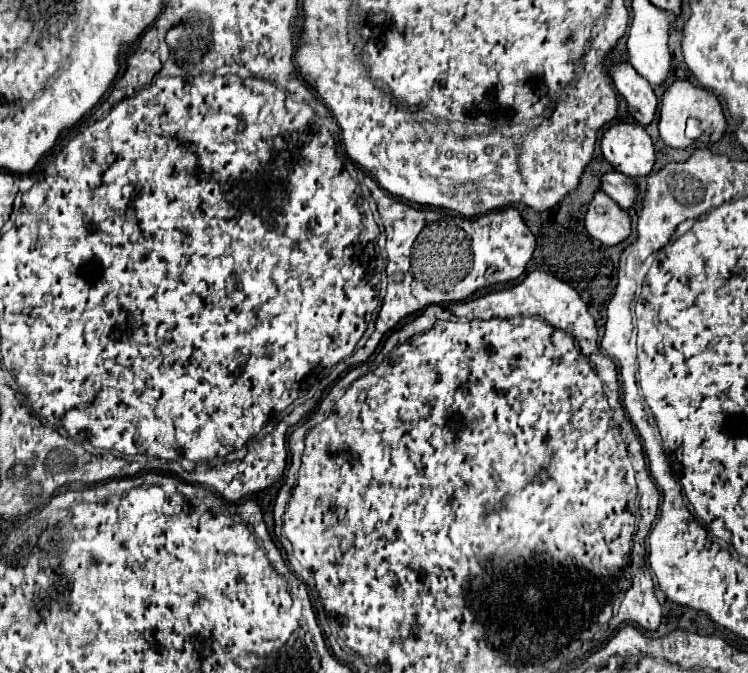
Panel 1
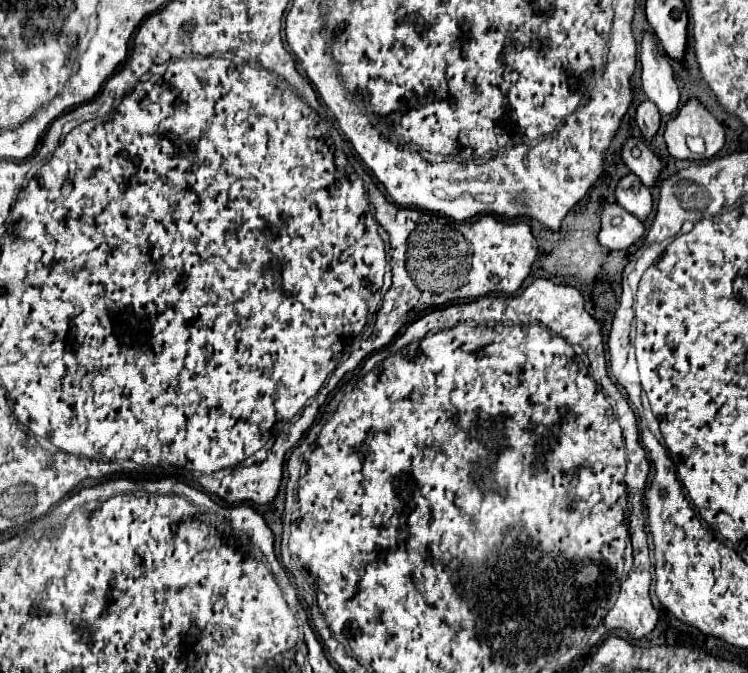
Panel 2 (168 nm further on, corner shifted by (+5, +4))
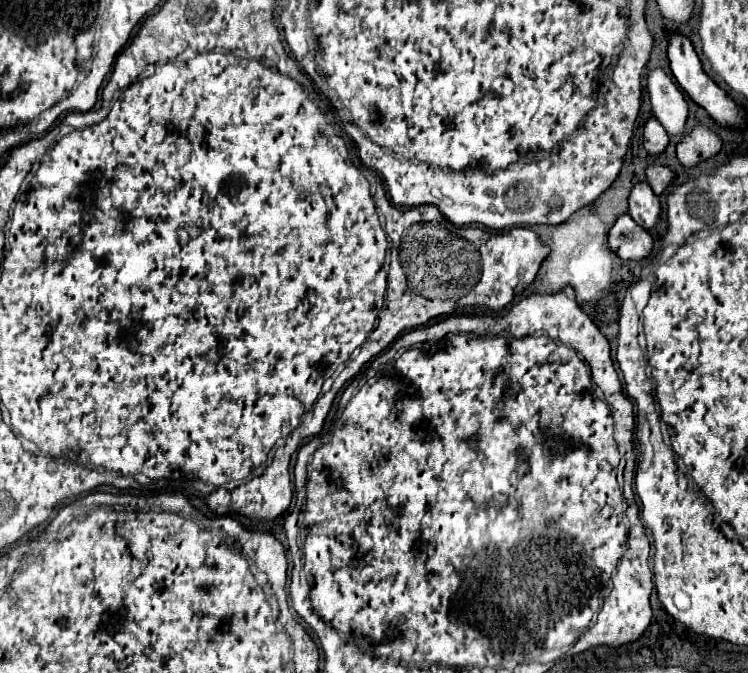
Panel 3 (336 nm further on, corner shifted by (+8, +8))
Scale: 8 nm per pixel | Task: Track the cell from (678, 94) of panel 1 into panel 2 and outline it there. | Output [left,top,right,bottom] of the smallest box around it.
[663,97,725,161]

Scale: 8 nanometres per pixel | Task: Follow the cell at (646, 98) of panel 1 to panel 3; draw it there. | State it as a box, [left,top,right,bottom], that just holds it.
[644,119,668,155]

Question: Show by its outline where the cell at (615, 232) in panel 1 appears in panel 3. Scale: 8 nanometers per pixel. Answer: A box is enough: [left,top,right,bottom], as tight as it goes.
[608,215,654,261]

